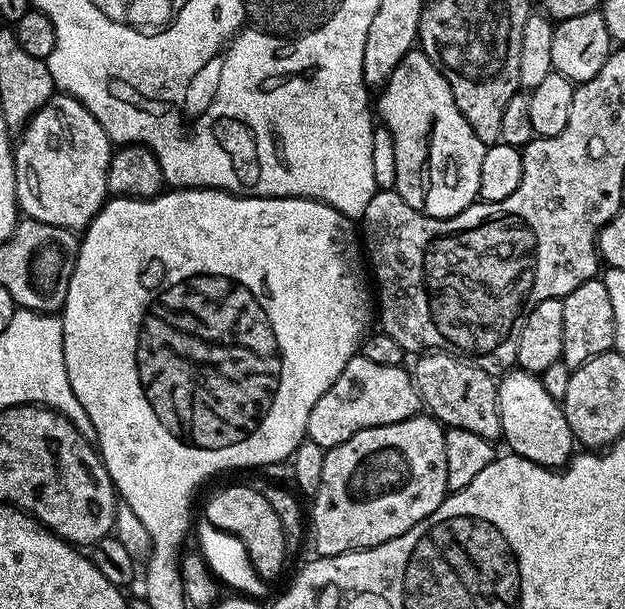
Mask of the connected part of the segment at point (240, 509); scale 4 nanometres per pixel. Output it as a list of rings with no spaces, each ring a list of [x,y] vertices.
[[[234,484],[231,488],[222,488],[206,504],[204,518],[212,526],[234,535],[246,547],[248,558],[255,567],[259,578],[273,582],[282,572],[288,553],[284,542],[284,529],[280,527],[280,518],[276,518],[276,510],[268,506],[264,494],[257,487],[245,488],[242,484]]]

